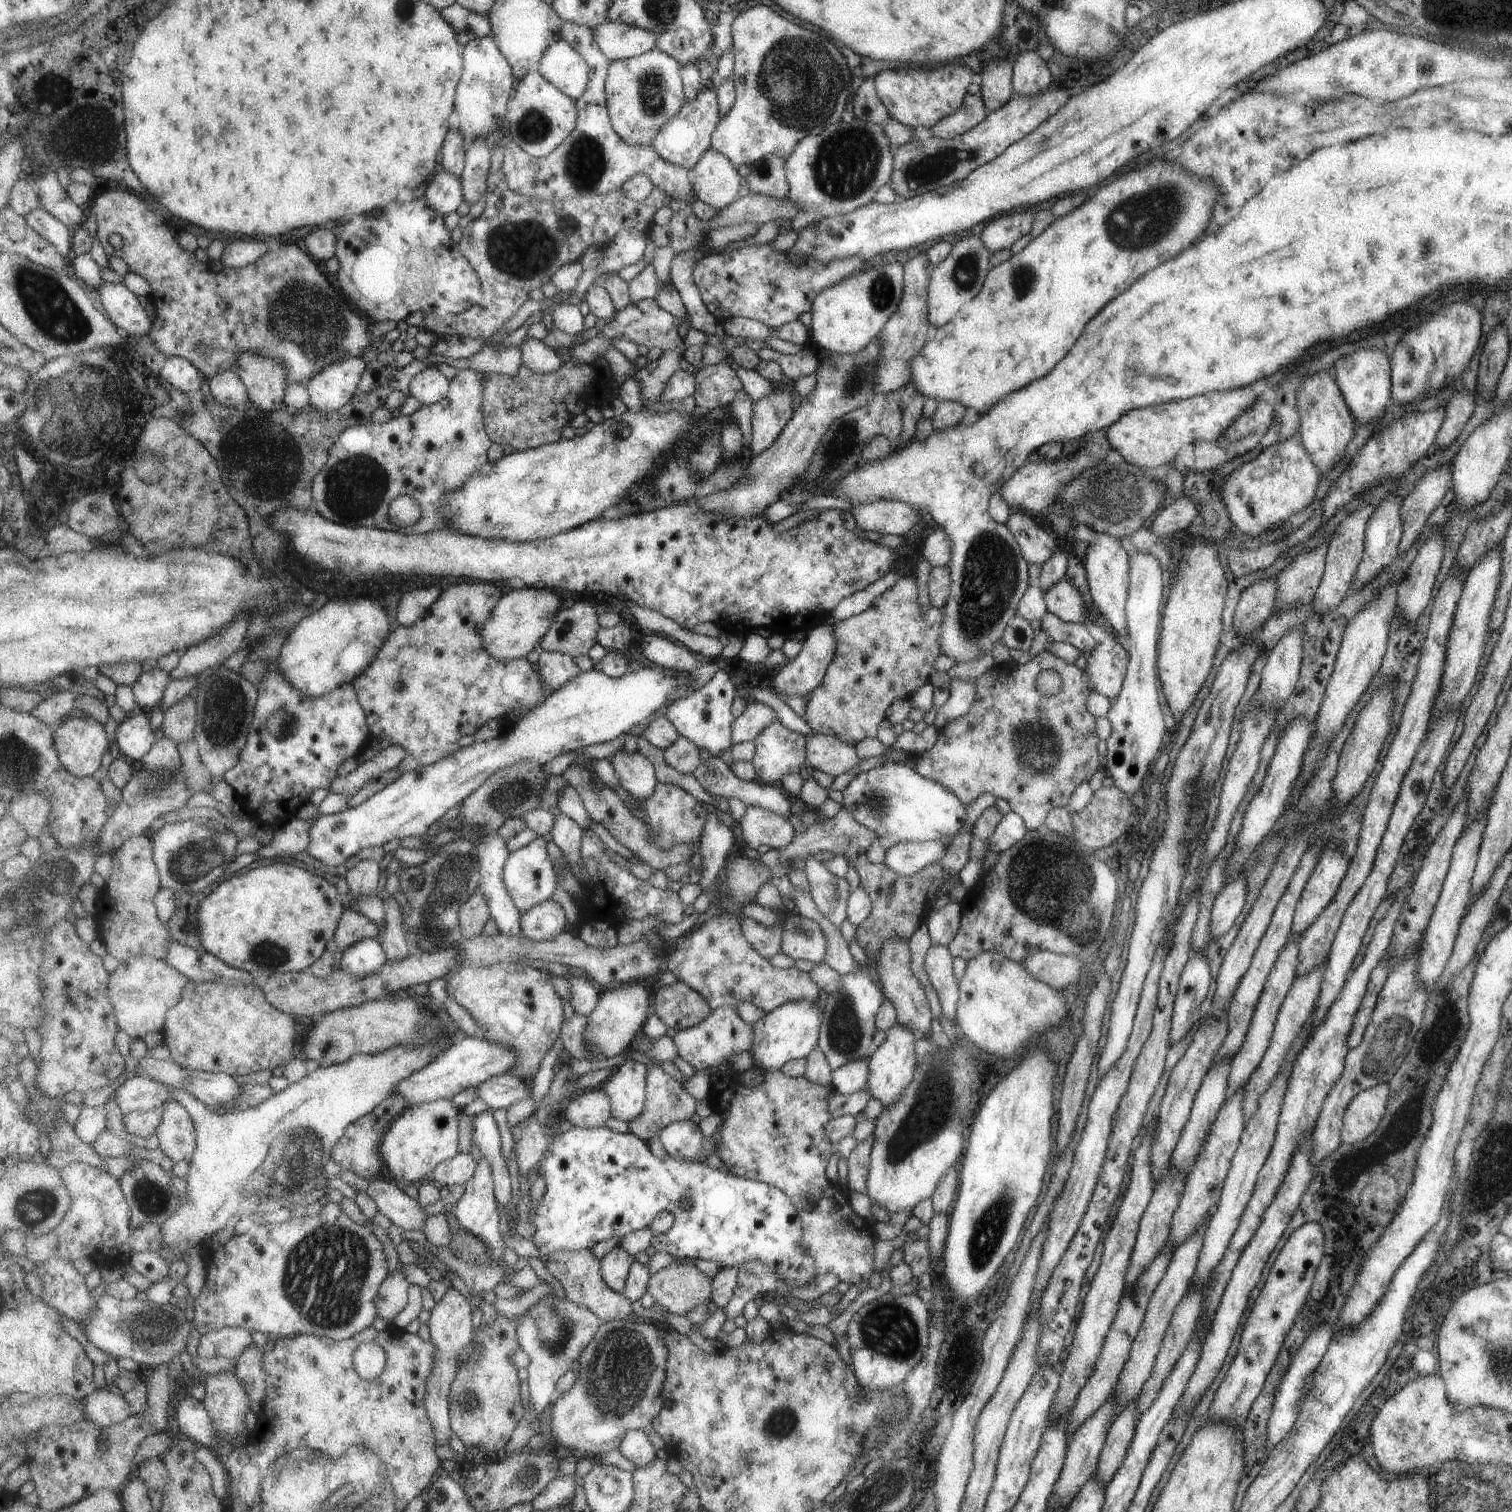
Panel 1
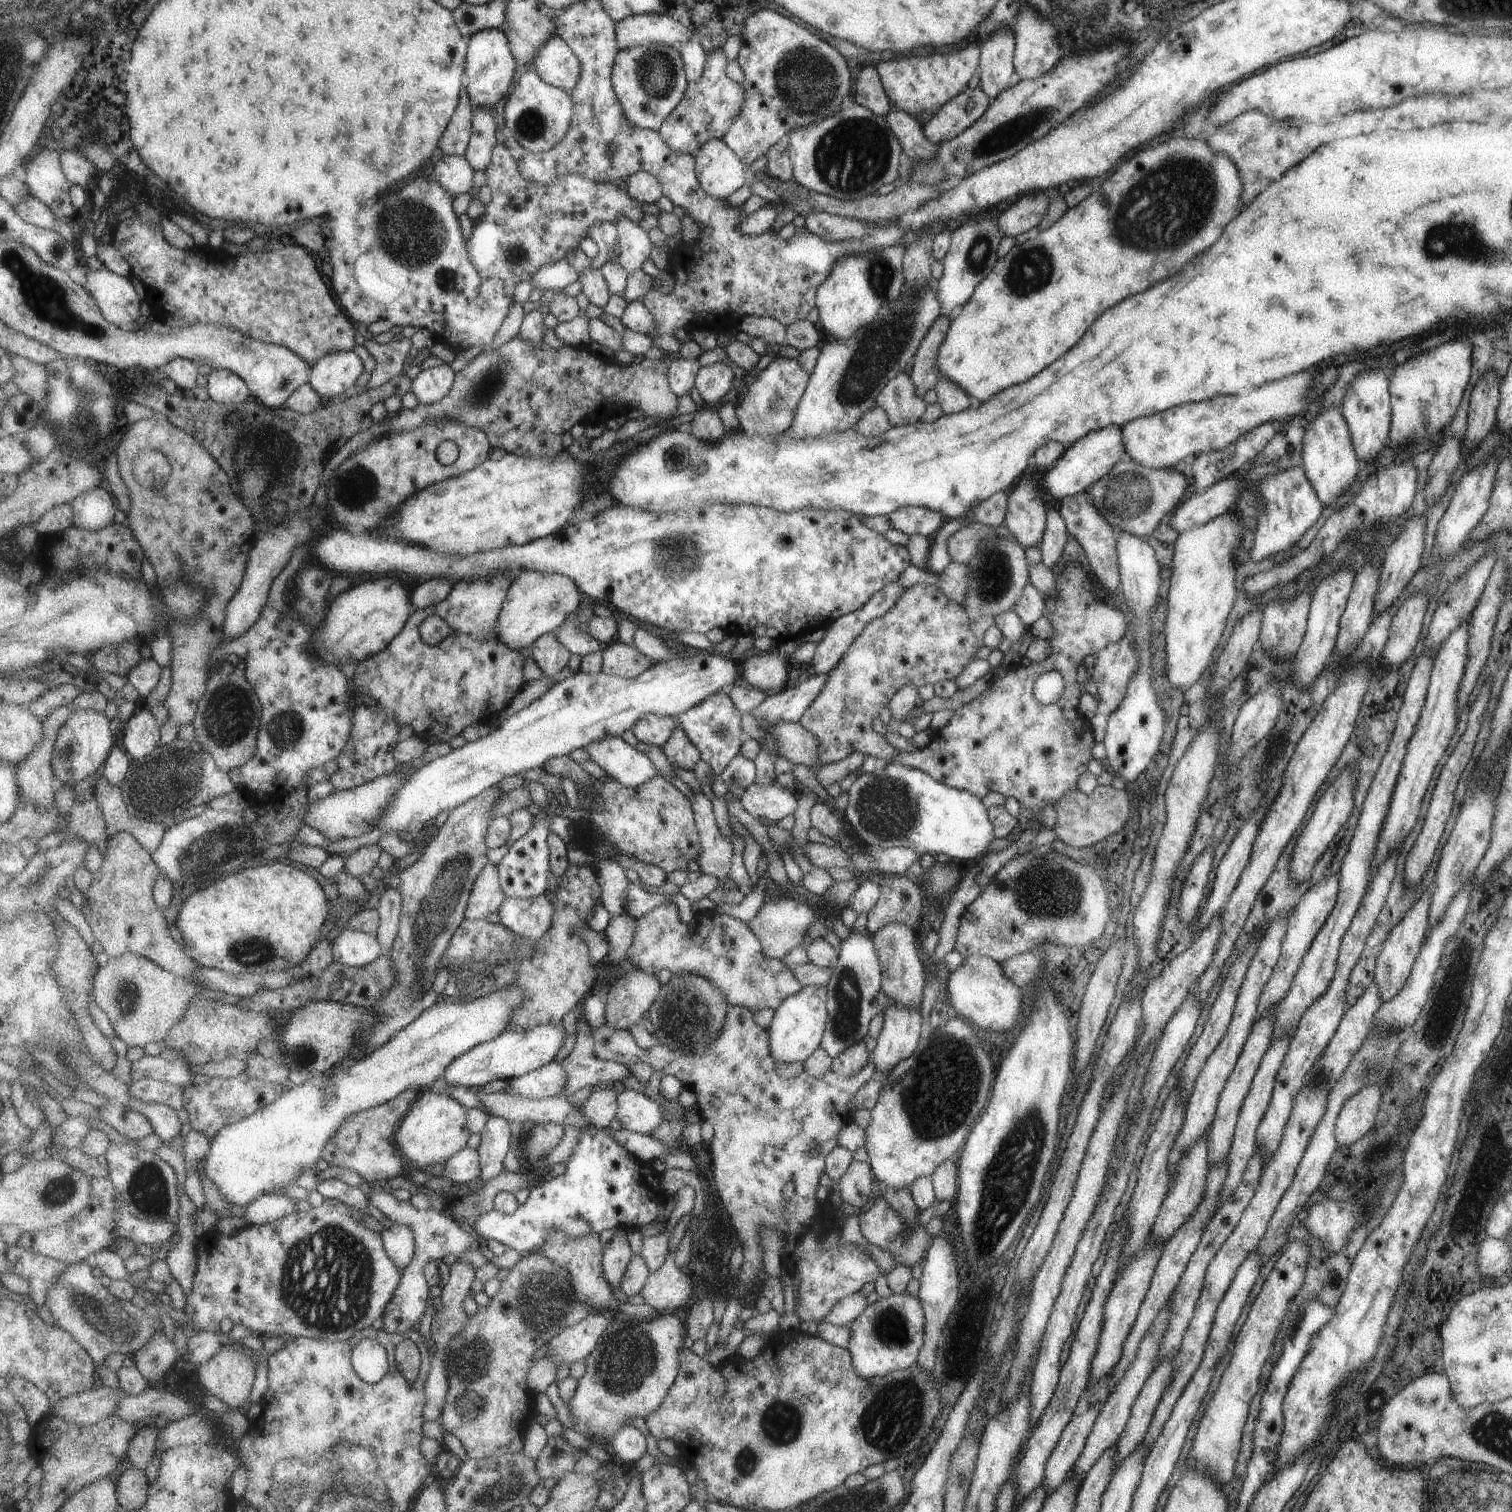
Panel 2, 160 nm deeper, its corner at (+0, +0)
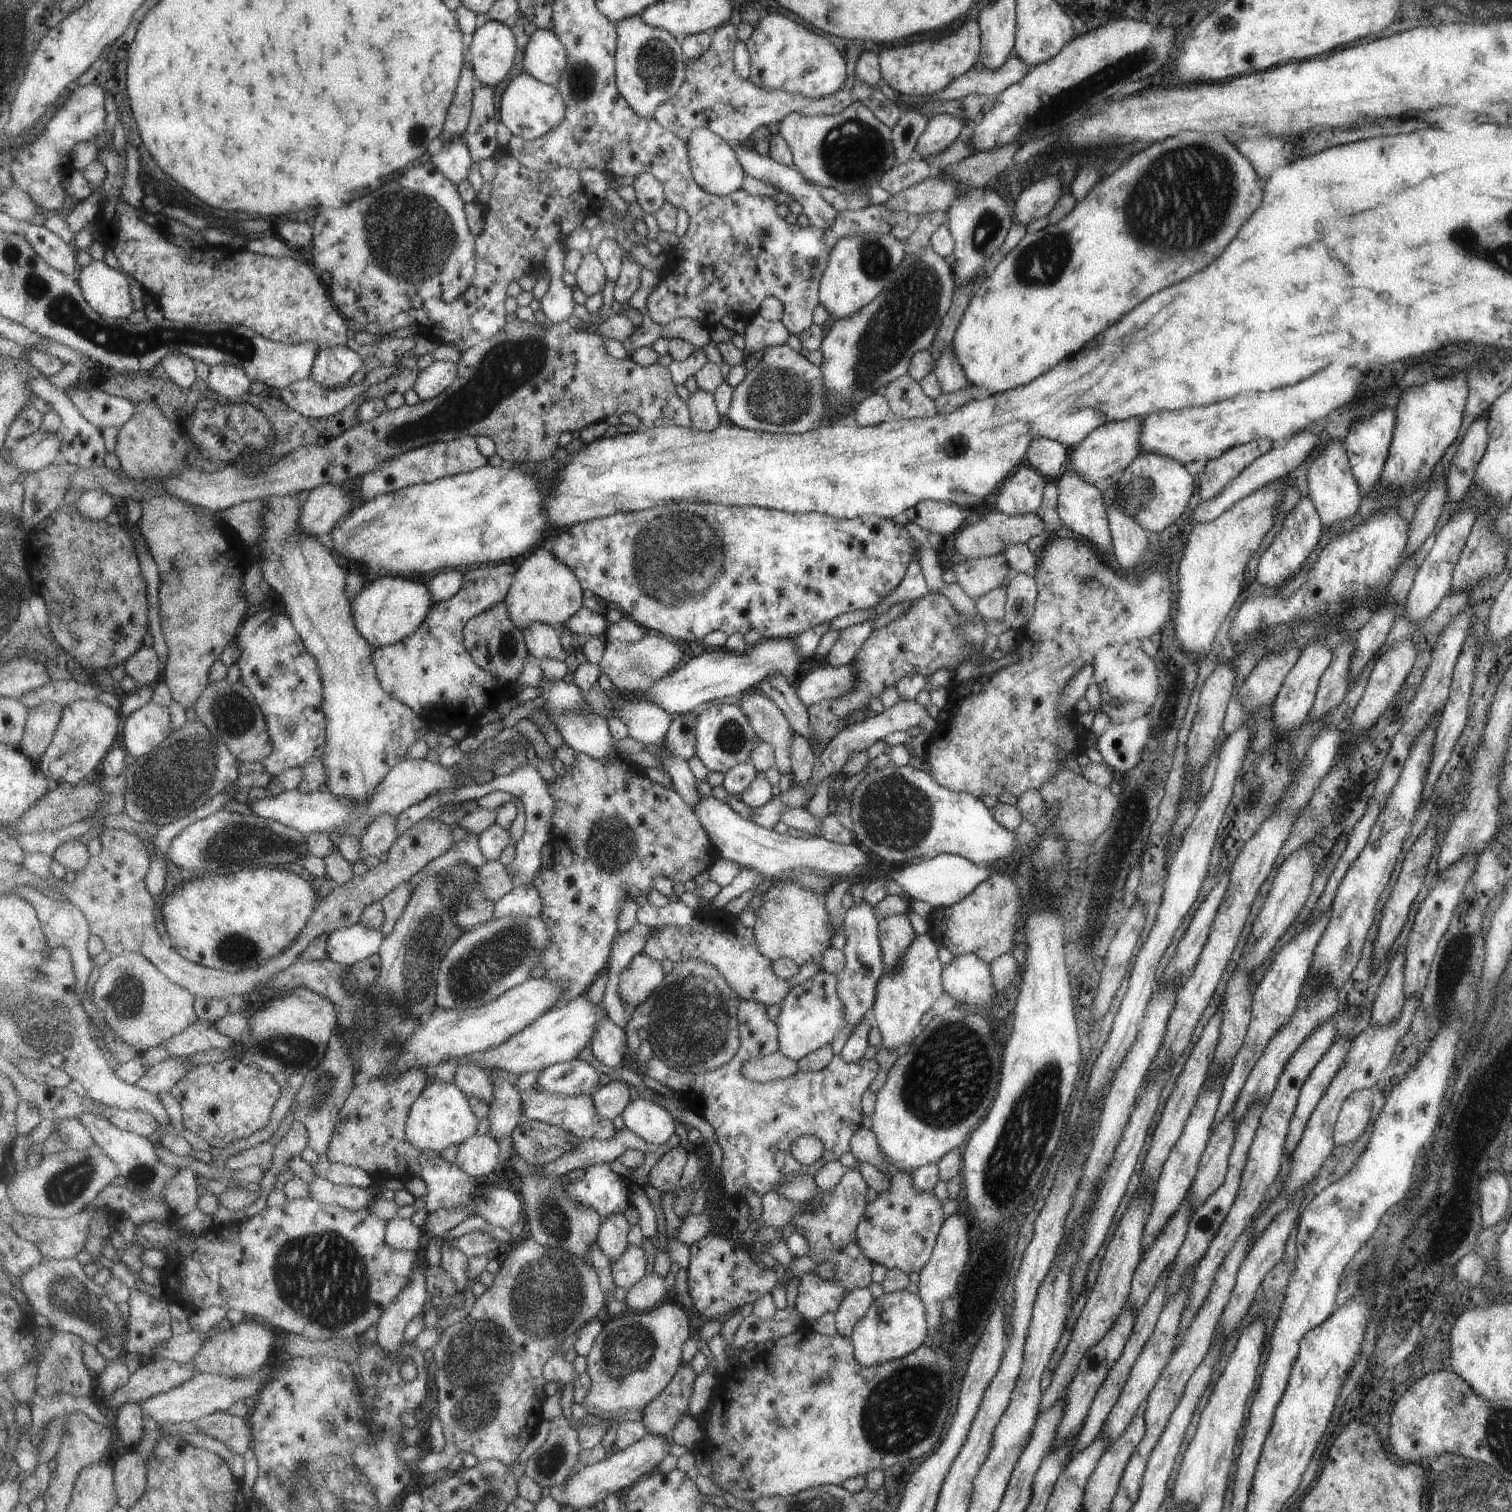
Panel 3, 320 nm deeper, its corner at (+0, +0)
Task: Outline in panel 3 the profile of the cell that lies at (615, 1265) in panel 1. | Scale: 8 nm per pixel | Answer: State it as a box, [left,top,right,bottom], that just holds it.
[597,1213,629,1261]

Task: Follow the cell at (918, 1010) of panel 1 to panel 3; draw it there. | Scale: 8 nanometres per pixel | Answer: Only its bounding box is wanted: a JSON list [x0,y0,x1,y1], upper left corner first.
[878,913,912,973]

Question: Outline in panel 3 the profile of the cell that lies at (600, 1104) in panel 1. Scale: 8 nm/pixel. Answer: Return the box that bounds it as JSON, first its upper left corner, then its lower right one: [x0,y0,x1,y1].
[592,1081,635,1119]

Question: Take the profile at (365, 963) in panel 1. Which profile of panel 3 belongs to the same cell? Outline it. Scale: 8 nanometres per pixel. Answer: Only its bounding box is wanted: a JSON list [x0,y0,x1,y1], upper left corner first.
[327,922,386,967]

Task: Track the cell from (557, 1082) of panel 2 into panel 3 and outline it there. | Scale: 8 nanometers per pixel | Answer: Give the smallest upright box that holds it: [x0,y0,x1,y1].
[533,1059,601,1096]

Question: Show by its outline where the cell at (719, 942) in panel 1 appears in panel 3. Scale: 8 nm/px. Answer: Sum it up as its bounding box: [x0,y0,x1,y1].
[641,915,791,1006]

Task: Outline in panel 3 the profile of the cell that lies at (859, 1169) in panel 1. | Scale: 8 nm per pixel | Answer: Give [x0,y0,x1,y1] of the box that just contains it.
[791,1169,871,1295]

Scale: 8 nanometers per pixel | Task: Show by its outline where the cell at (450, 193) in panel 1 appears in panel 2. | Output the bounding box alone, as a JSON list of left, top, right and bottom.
[433,155,474,198]

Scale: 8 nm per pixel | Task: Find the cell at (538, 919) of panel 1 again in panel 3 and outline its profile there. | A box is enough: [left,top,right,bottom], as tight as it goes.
[495,885,543,918]

